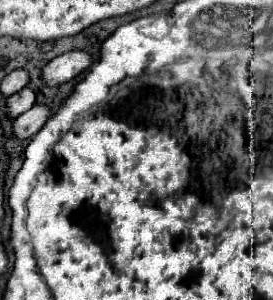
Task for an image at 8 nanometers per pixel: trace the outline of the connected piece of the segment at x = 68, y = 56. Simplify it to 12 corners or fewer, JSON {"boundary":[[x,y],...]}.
{"boundary":[[86,50],[56,56],[44,68],[44,82],[58,86],[94,64]]}

